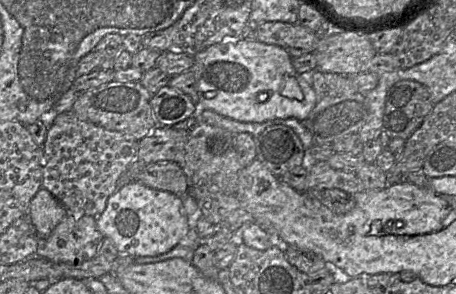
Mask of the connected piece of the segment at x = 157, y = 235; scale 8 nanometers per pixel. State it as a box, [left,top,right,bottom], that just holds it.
[96,181,189,258]

